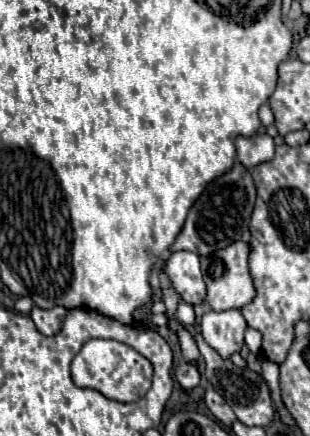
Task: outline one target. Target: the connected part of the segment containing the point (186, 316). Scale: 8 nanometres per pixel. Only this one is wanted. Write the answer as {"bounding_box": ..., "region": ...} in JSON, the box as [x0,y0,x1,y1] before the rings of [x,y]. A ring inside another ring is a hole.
{"bounding_box":[177,302,195,324],"region":[[[185,302],[179,304],[177,318],[179,318],[179,322],[183,322],[183,324],[195,324],[195,312],[193,312],[193,308],[191,308],[189,304],[185,304]]]}

